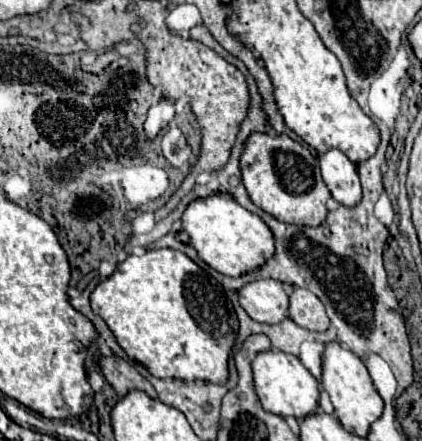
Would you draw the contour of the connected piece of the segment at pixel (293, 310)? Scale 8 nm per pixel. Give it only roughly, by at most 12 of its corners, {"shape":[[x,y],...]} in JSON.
{"shape":[[294,286],[288,316],[302,328],[326,330],[324,304]]}

